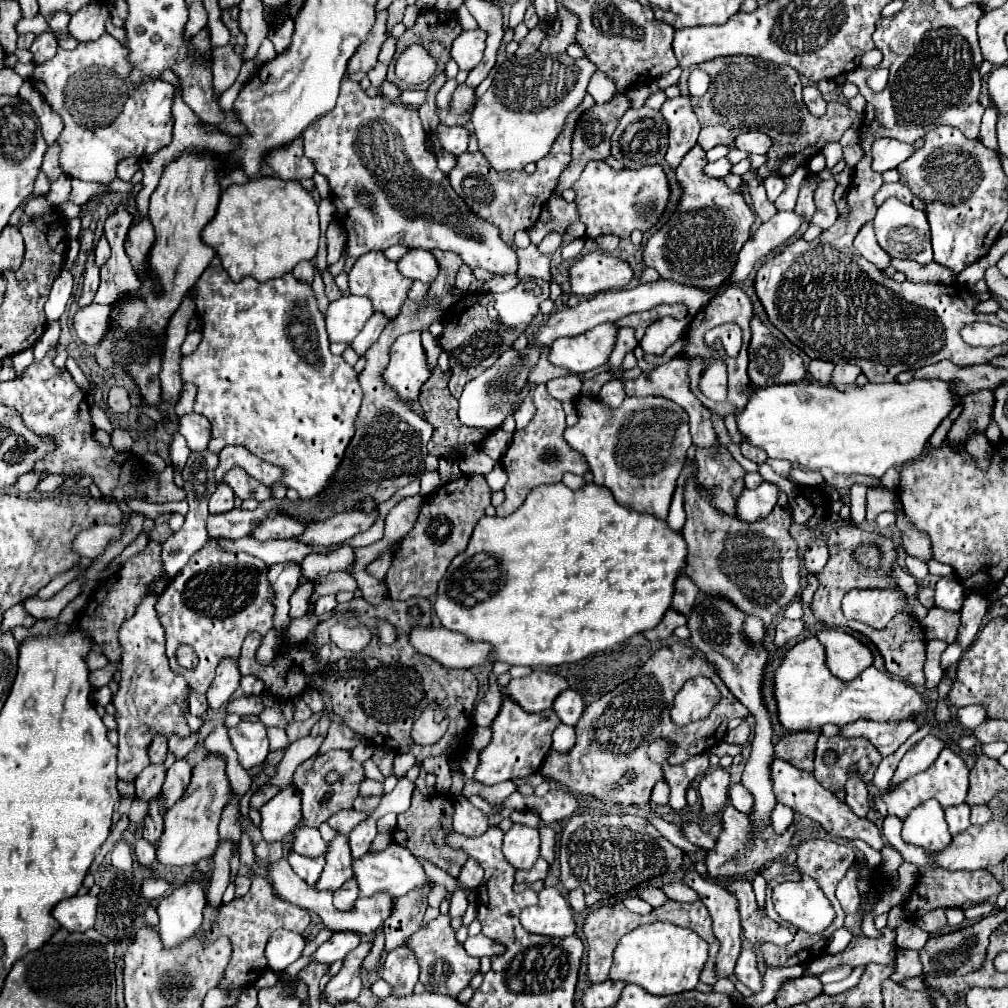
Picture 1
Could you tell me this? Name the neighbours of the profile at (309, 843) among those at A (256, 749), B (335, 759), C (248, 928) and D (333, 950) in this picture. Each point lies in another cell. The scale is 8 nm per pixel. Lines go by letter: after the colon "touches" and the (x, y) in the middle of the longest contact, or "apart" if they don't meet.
A: apart
B: touches (308, 825)
C: apart
D: apart

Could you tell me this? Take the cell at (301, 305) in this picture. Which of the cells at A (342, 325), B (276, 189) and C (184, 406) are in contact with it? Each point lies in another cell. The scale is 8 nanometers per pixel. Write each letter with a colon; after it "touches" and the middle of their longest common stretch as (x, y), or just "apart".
A: touches (325, 328)
B: touches (252, 276)
C: touches (196, 393)

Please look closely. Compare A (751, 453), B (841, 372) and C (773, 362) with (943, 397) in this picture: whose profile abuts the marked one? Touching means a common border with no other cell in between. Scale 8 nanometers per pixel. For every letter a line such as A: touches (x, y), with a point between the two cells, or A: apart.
A: touches (757, 448)
B: touches (843, 386)
C: touches (778, 383)

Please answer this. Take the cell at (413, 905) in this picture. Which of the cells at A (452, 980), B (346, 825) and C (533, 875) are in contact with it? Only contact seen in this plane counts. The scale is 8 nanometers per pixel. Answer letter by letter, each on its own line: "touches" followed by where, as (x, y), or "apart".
A: touches (412, 935)
B: apart
C: apart

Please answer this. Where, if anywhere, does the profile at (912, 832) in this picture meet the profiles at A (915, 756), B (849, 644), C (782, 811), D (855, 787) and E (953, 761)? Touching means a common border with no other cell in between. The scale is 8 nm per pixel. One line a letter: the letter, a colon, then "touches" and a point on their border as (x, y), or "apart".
A: apart
B: apart
C: apart
D: apart
E: touches (924, 803)

